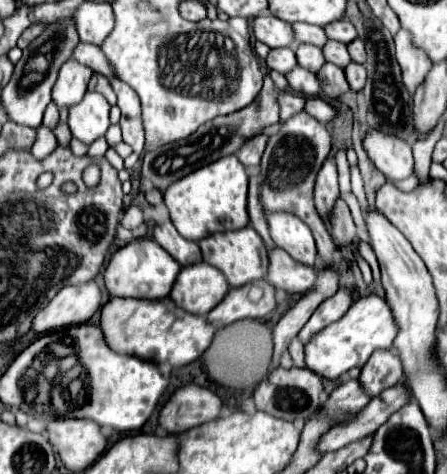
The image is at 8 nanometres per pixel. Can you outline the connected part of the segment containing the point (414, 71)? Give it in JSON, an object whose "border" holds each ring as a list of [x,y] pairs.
{"border":[[[401,30],[395,36],[395,46],[397,46],[397,62],[399,62],[401,74],[403,74],[403,84],[413,94],[417,90],[417,86],[421,84],[421,80],[425,80],[425,76],[431,68],[431,62],[421,50],[417,50],[411,44],[411,36],[405,30]]]}

